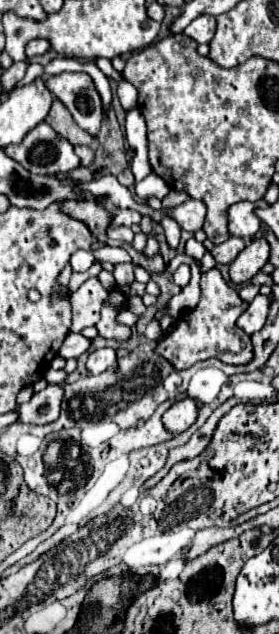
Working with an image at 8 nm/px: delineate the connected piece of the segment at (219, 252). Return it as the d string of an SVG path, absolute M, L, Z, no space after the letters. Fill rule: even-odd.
M229 237L225 243L219 243L213 247L211 255L217 263L231 263L239 251L245 247L245 241L241 237Z

